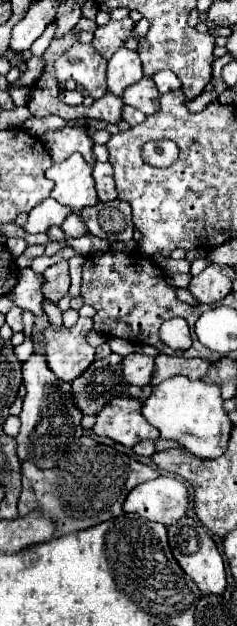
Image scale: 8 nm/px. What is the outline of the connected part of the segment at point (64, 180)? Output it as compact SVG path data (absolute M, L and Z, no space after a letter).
M73 153L61 163L53 163L53 167L47 169L47 177L55 183L51 197L73 211L81 211L83 207L95 205L97 193L95 193L95 181L93 181L93 165L89 165L81 153Z

